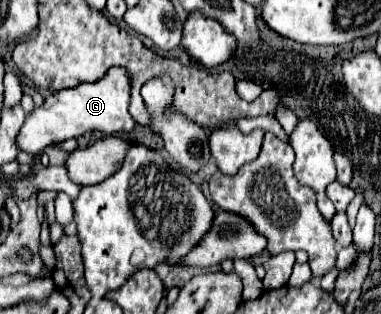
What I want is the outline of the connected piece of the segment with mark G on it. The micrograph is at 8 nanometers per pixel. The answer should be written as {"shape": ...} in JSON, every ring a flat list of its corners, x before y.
{"shape":[[112,68,102,80,94,84,80,84,70,90,60,90,50,94,42,106,34,108,24,126,16,136,18,150,26,154,40,154,46,146,64,142,68,138,80,138,84,132,98,130,104,134,128,134,136,126,128,114,130,104,130,78,124,68]]}

